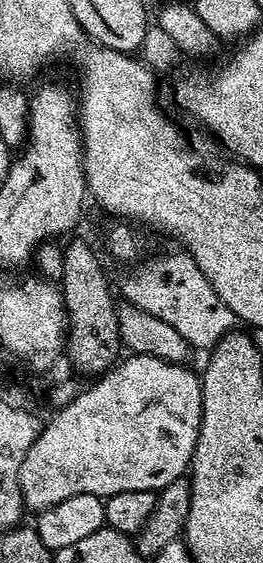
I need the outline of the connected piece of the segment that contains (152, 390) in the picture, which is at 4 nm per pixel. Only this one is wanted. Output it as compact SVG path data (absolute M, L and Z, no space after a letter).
M128 355L120 359L118 363L107 369L98 377L96 384L91 384L87 389L76 391L75 397L58 409L51 421L44 423L39 430L39 436L29 446L25 458L19 467L19 489L23 495L24 505L28 509L42 510L52 508L57 502L65 502L65 498L73 498L77 494L93 494L100 498L106 498L113 494L121 494L125 490L149 490L158 493L159 489L169 486L169 482L184 479L185 473L191 466L191 455L197 446L199 427L201 426L201 414L203 413L203 385L198 371L187 368L186 363L174 364L168 360L162 360L156 356Z

